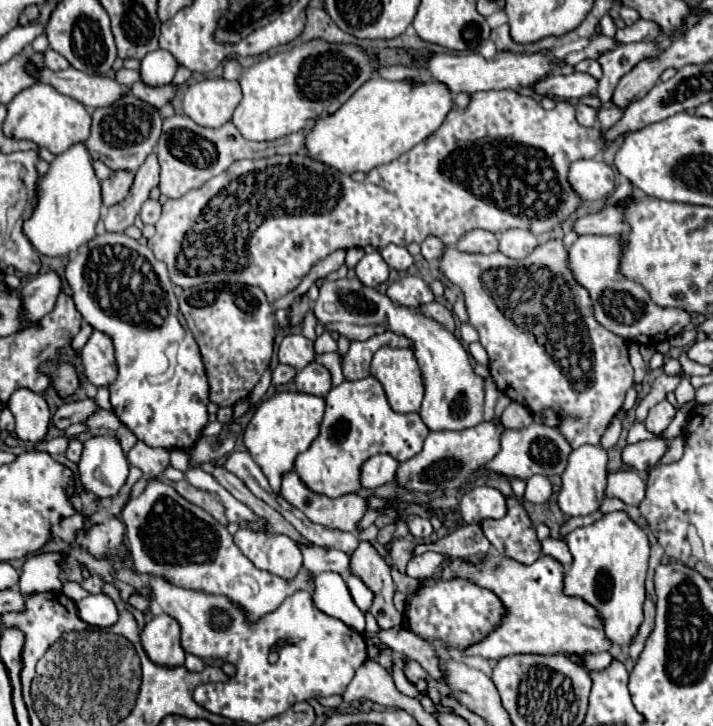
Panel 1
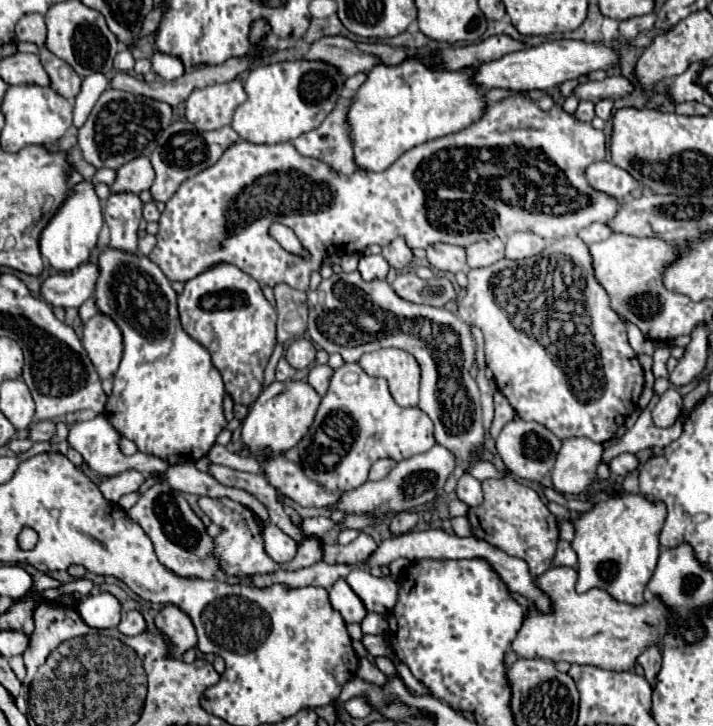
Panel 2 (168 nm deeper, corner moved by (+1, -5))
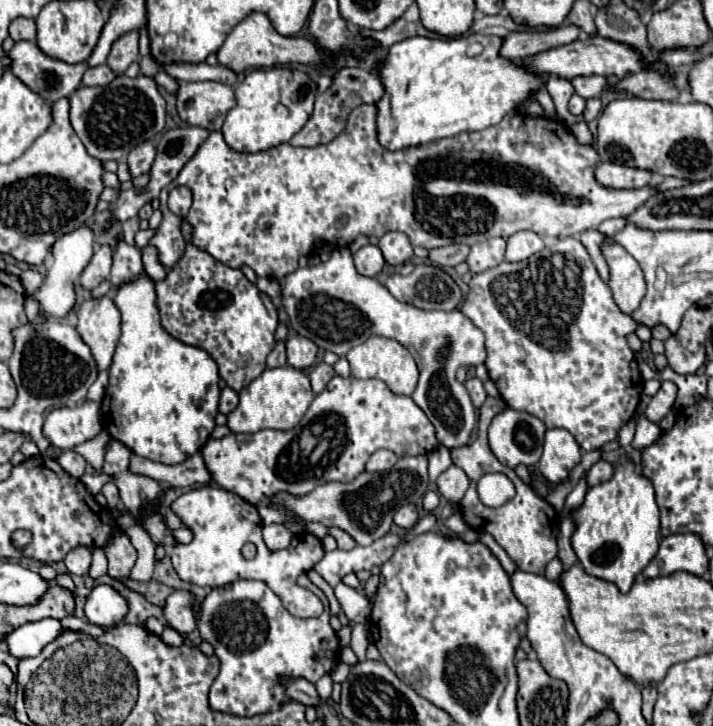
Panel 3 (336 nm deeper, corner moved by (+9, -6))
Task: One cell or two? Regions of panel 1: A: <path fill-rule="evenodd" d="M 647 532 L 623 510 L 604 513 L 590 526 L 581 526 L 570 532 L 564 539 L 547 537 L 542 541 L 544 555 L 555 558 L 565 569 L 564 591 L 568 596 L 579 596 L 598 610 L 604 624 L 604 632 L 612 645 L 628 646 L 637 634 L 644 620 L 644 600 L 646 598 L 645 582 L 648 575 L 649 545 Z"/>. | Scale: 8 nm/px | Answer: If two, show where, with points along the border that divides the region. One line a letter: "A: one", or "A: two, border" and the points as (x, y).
A: two, border (565, 538), (565, 543), (571, 554), (571, 562), (565, 570)

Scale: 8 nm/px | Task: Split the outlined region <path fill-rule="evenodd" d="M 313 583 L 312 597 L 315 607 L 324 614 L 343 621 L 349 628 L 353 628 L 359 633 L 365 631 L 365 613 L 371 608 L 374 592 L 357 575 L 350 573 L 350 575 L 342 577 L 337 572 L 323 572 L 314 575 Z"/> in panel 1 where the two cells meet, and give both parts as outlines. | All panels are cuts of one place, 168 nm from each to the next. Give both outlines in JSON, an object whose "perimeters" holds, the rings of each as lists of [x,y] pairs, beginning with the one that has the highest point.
{"perimeters":[[[[323,572],[314,575],[313,583],[315,607],[359,633],[365,631],[365,613],[355,604],[344,577],[337,572]]],[[[352,573],[344,577],[344,580],[346,580],[355,604],[359,607],[359,609],[361,609],[361,611],[363,611],[363,613],[368,612],[374,599],[374,592],[371,591],[357,575]]]]}

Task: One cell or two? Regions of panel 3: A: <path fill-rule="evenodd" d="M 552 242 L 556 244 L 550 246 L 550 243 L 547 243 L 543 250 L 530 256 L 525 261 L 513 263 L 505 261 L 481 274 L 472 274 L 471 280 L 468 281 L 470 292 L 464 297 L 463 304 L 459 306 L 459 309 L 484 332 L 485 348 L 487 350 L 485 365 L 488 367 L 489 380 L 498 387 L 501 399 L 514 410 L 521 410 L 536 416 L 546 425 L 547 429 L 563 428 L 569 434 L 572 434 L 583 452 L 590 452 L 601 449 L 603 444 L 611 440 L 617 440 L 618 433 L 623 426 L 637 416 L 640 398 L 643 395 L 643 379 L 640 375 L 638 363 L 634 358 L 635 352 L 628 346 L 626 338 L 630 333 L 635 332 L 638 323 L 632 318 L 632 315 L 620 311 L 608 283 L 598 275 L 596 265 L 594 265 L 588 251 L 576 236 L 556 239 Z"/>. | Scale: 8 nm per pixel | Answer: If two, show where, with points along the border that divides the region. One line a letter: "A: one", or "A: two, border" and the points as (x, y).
A: one

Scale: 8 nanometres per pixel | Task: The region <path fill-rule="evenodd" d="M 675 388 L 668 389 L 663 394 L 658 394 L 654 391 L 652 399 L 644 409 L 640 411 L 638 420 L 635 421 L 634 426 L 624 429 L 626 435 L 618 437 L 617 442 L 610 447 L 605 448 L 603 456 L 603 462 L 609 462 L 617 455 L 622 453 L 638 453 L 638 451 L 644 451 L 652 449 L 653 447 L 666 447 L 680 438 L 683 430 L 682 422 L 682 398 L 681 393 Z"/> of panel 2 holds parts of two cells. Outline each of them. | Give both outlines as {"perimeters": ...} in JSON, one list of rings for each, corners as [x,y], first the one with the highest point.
{"perimeters":[[[[671,388],[661,394],[651,413],[651,419],[656,428],[671,427],[677,420],[681,419],[683,396],[678,392],[675,388]]],[[[654,391],[652,399],[644,409],[640,411],[638,420],[635,421],[634,426],[624,429],[626,435],[618,437],[617,442],[610,447],[605,448],[603,462],[609,462],[617,455],[622,453],[638,453],[652,449],[653,447],[666,447],[680,438],[683,430],[682,419],[677,420],[671,427],[656,428],[651,419],[651,413],[661,394]]]]}

